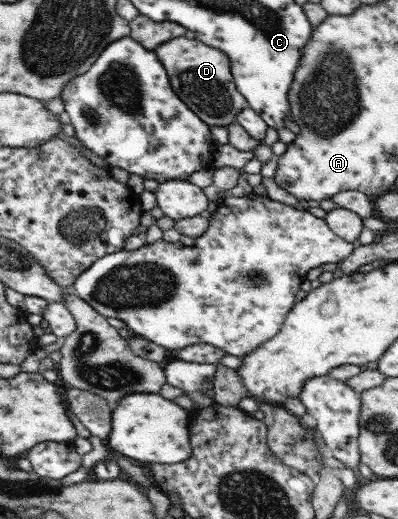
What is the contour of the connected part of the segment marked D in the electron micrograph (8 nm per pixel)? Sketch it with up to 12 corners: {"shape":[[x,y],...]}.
{"shape":[[198,39],[155,47],[175,95],[208,126],[248,107],[227,56]]}

